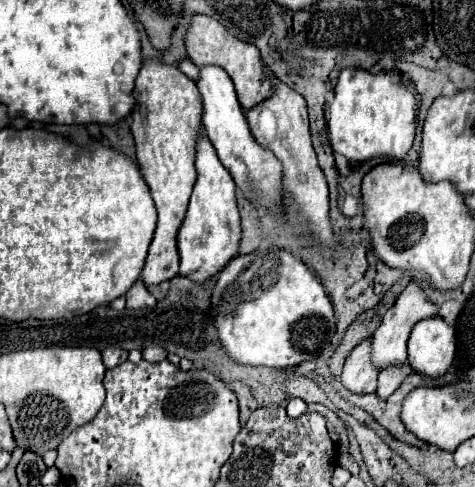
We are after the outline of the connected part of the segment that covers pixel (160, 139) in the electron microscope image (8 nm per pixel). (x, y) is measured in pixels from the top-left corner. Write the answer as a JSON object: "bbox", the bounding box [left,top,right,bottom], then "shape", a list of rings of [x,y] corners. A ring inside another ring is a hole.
{"bbox":[132,60,204,286],"shape":[[[146,60],[136,78],[134,98],[132,134],[136,140],[136,160],[158,210],[158,226],[142,270],[144,284],[152,286],[178,274],[180,254],[176,248],[176,236],[196,184],[196,140],[204,128],[200,124],[200,92],[196,92],[196,84],[174,66]]]}

